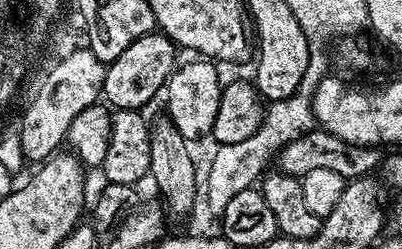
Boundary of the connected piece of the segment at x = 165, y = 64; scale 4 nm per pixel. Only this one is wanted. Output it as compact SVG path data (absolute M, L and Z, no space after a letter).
M161 32L145 34L140 36L140 40L128 44L128 48L124 48L124 52L120 52L120 56L116 56L116 60L107 65L104 84L102 85L105 101L111 107L120 110L142 110L146 108L146 105L157 94L159 97L163 93L166 81L174 73L176 69L174 53L176 53L174 43Z

